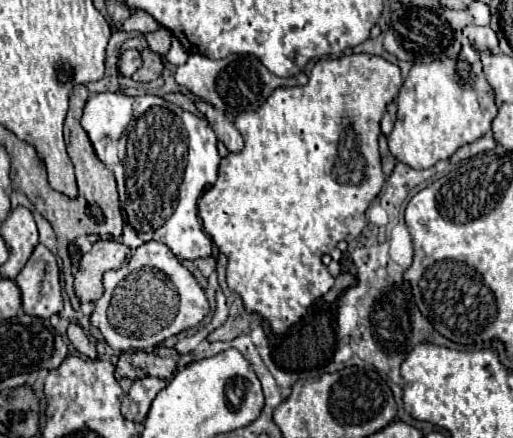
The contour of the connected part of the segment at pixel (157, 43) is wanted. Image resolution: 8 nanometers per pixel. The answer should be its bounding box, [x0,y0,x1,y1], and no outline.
[146,29,170,57]

